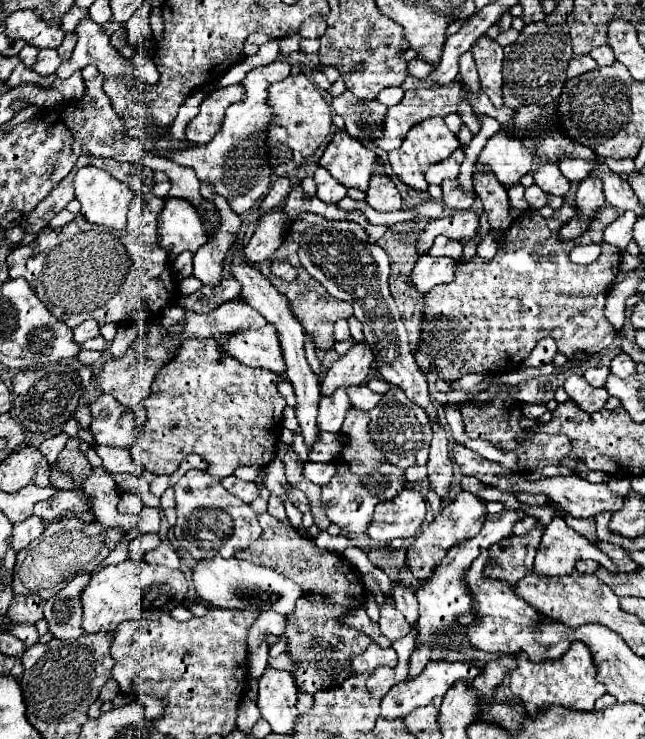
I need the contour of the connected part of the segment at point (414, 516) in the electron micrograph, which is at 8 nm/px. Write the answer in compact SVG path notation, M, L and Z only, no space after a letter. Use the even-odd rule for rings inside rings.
M401 490L397 498L377 506L367 534L373 540L389 542L393 538L411 538L421 530L425 518L425 498L417 490Z

